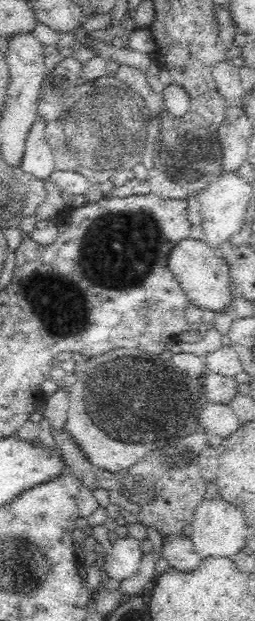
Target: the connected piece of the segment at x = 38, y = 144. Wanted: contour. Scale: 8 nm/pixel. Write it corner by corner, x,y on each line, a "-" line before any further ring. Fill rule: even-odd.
37,115
37,121
33,122
27,133
23,161
21,161
20,169
30,173
32,177
37,177
37,180
50,179
52,173
56,171
54,157
47,141
46,125
47,122

